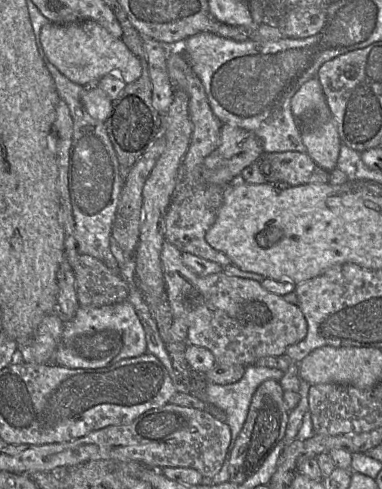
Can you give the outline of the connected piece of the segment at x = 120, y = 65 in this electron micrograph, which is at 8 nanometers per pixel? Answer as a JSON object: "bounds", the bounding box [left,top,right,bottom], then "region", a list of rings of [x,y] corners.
{"bounds":[40,20,141,86],"region":[[[85,20],[69,24],[50,22],[41,28],[40,40],[51,64],[70,81],[81,86],[95,86],[100,78],[107,75],[118,77],[126,84],[141,76],[140,60],[121,39],[111,35],[95,21]]]}

